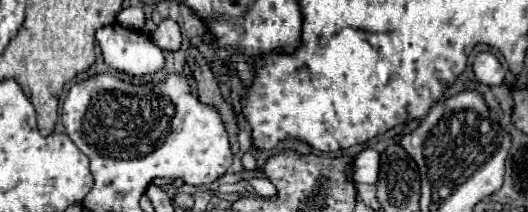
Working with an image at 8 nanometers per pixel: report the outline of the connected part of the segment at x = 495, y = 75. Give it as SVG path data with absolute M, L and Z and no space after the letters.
M484 51L484 53L478 53L476 59L474 59L474 73L476 73L476 79L484 85L502 85L504 83L504 69L500 65L500 61L496 59L496 55Z

